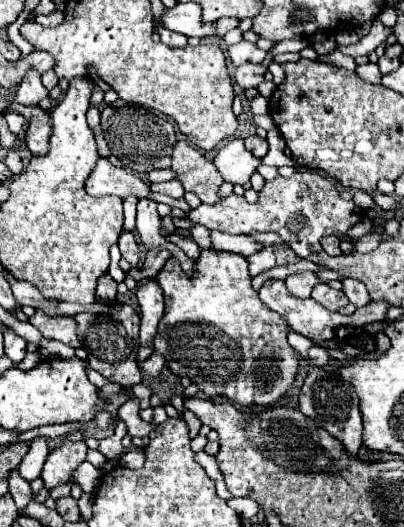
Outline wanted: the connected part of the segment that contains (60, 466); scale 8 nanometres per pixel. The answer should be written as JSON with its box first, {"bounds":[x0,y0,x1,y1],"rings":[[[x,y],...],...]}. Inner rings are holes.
{"bounds":[41,442,87,490],"rings":[[[65,442],[65,446],[49,452],[41,478],[47,490],[53,490],[61,484],[69,484],[73,480],[73,472],[85,462],[87,446],[85,442]]]}

